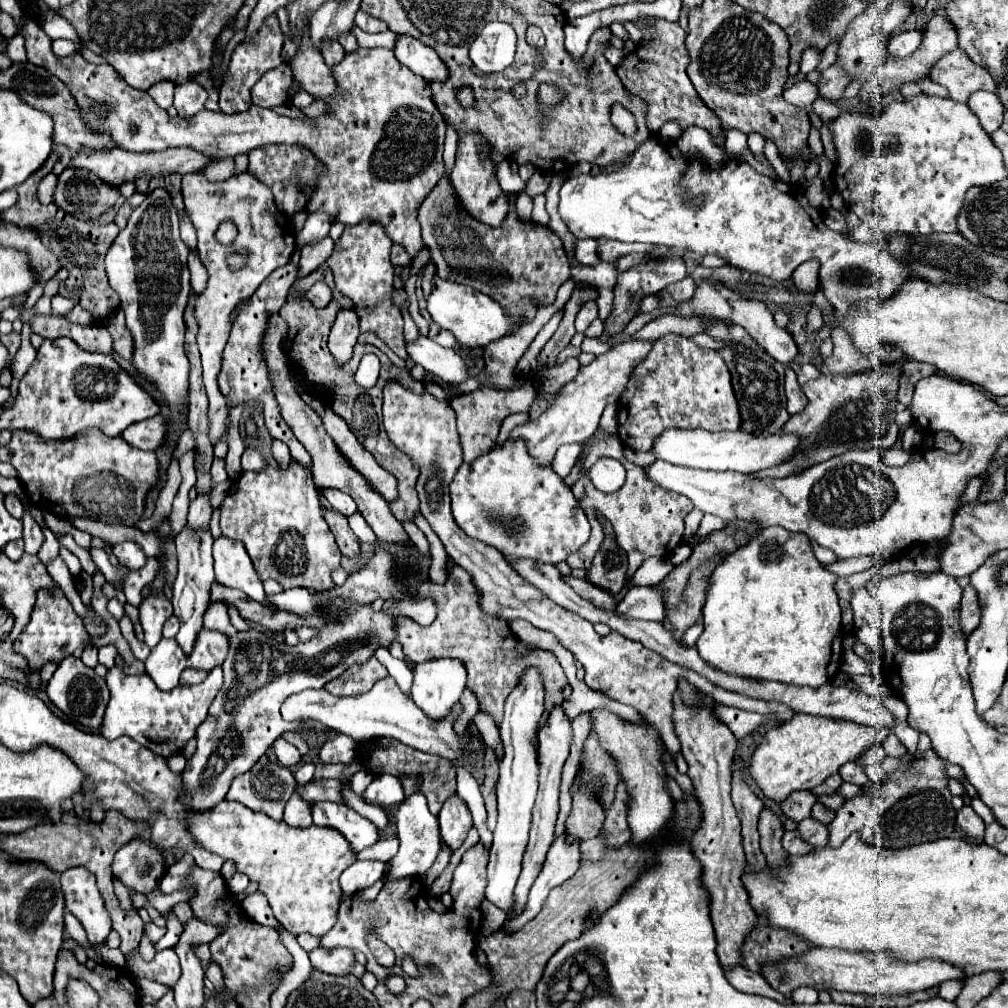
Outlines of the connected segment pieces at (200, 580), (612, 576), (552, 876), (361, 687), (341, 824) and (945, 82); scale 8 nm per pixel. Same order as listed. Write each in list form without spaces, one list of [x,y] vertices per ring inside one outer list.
[[[185,527],[177,539],[177,559],[179,559],[179,575],[173,585],[173,615],[179,619],[181,629],[175,635],[177,645],[183,649],[185,655],[191,655],[191,647],[195,645],[195,635],[203,629],[203,615],[207,607],[211,605],[211,585],[215,581],[213,573],[213,557],[211,557],[211,545],[213,537],[209,531],[195,533],[189,527]]]
[[[611,537],[605,539],[593,557],[591,567],[587,569],[587,581],[595,587],[603,587],[609,593],[623,591],[625,575],[627,575],[627,553],[617,545],[609,543]]]
[[[563,833],[551,845],[551,849],[547,853],[543,869],[541,869],[539,877],[535,879],[535,883],[531,887],[527,909],[521,915],[507,921],[505,923],[507,931],[503,932],[510,934],[511,931],[517,931],[527,921],[533,919],[541,911],[551,887],[561,885],[563,881],[567,881],[577,871],[577,867],[579,867],[579,839],[573,839],[571,835]]]
[[[371,657],[367,663],[353,665],[343,675],[329,681],[325,685],[325,691],[333,695],[361,695],[367,693],[375,685],[375,681],[383,677],[387,677],[385,667],[375,657]]]
[[[327,801],[313,803],[311,813],[315,825],[337,829],[347,839],[351,851],[355,853],[361,853],[363,849],[379,841],[379,829],[375,827],[375,823],[361,817],[357,811],[353,811],[347,805],[327,803]]]
[[[955,49],[941,57],[929,75],[935,83],[949,89],[951,99],[957,103],[967,103],[969,95],[975,91],[997,93],[997,83],[989,71],[969,59],[963,49]]]

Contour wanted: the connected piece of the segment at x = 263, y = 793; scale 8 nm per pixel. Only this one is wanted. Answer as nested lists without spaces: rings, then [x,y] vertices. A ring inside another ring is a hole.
[[[255,763],[251,771],[233,779],[227,801],[239,801],[245,807],[283,821],[283,807],[295,791],[293,773],[277,763]]]

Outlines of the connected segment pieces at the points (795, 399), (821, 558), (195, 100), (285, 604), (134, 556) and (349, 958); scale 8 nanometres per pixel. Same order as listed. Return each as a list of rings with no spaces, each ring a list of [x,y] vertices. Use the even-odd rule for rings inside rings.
[[[787,367],[787,375],[785,375],[785,395],[787,395],[787,411],[789,415],[797,415],[805,409],[807,405],[807,397],[803,395],[799,383],[797,383],[797,375]]]
[[[811,541],[811,547],[813,547],[813,553],[815,553],[815,557],[817,557],[817,561],[819,561],[819,563],[829,565],[829,563],[835,563],[835,561],[837,561],[837,559],[833,557],[833,553],[831,553],[831,551],[821,549],[817,543],[813,543],[813,541]]]
[[[189,81],[175,87],[175,109],[179,117],[193,117],[205,107],[207,91],[197,83]]]
[[[287,589],[285,593],[266,595],[266,598],[268,602],[281,609],[307,615],[313,609],[313,595],[315,595],[315,591],[311,591],[311,589]]]
[[[123,541],[123,543],[117,543],[111,547],[111,553],[119,559],[121,565],[125,565],[127,569],[135,571],[135,569],[141,569],[147,561],[141,545],[137,545],[135,541]]]
[[[319,947],[309,953],[311,965],[323,973],[331,975],[347,975],[353,967],[353,951],[351,949],[325,949]]]

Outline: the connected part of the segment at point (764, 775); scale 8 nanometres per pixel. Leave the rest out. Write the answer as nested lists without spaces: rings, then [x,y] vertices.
[[[795,713],[795,717],[779,727],[773,727],[765,733],[757,749],[753,751],[747,771],[763,795],[775,803],[783,803],[787,795],[799,789],[813,789],[821,785],[829,775],[835,775],[841,765],[855,759],[873,743],[885,741],[889,735],[887,729],[871,729],[867,725],[813,717],[805,713]]]

